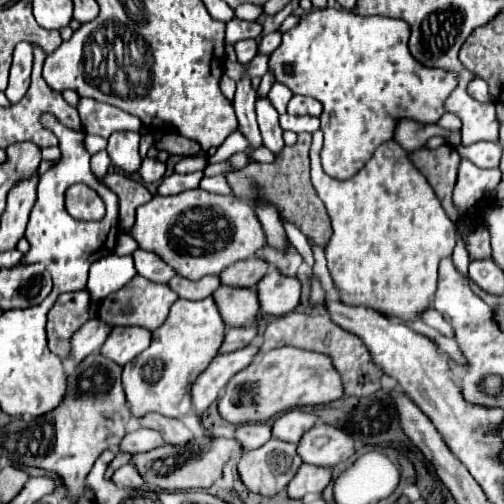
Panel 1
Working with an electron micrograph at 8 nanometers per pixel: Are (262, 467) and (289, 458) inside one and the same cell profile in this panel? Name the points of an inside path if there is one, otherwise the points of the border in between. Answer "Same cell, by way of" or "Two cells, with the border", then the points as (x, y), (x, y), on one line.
Same cell, by way of (277, 469)

